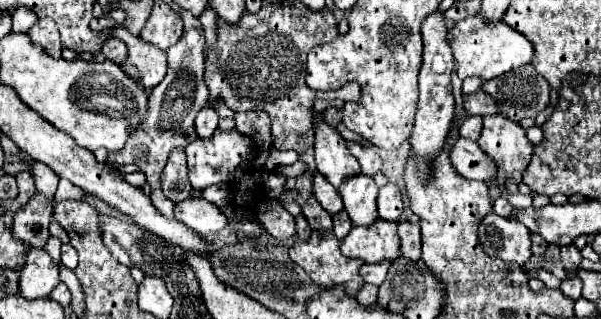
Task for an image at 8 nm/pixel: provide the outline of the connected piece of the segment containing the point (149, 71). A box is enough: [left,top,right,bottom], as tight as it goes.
[115,27,167,89]

